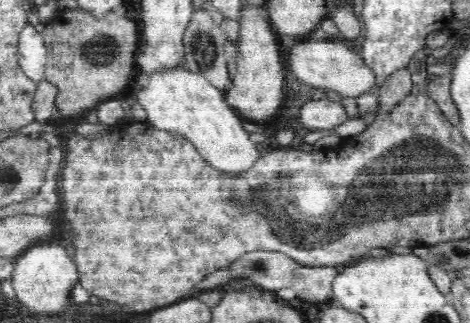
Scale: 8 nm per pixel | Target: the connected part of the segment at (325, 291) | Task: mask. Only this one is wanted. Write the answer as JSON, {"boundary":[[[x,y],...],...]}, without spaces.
{"boundary":[[[263,250],[244,253],[229,267],[231,278],[252,282],[260,288],[266,288],[266,291],[276,292],[283,288],[291,288],[296,293],[296,297],[300,296],[300,298],[310,300],[310,302],[326,302],[328,298],[332,299],[333,282],[341,273],[341,270],[335,266],[310,267],[300,265],[298,261],[286,256],[284,253]]]}

